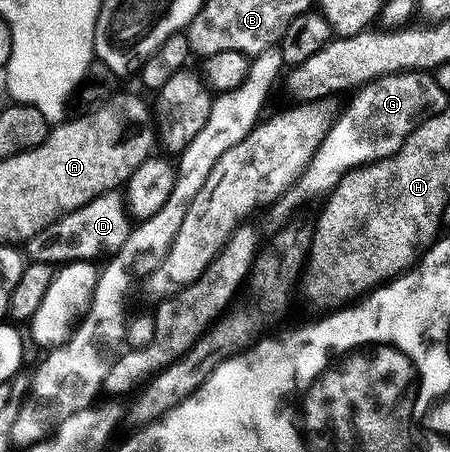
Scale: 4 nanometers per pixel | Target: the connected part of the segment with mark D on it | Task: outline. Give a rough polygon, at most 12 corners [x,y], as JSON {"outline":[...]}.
{"outline":[[119,191],[67,212],[27,241],[63,266],[119,253],[130,212]]}

